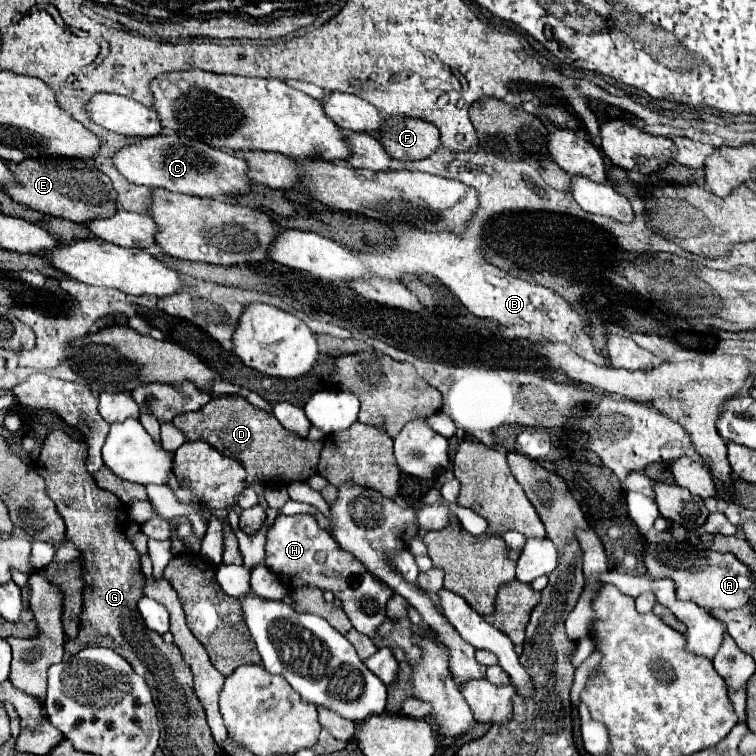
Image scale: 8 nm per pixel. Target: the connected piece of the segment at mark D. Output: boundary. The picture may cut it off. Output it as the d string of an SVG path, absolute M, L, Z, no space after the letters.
M231 394L213 396L201 410L175 416L173 424L187 434L187 440L205 440L219 452L225 452L225 456L237 458L247 470L247 484L257 476L261 476L267 486L275 486L279 482L305 482L317 472L323 448L323 442L311 442L289 432L273 414L253 406L247 398Z

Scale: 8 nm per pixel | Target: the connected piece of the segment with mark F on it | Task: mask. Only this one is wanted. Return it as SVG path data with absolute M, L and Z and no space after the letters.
M383 114L383 124L381 124L377 134L373 132L373 136L379 138L381 146L395 160L403 160L403 162L423 160L423 158L431 156L437 150L437 146L439 146L439 130L431 122L425 122L421 118L409 118L409 116L389 116L389 114Z

